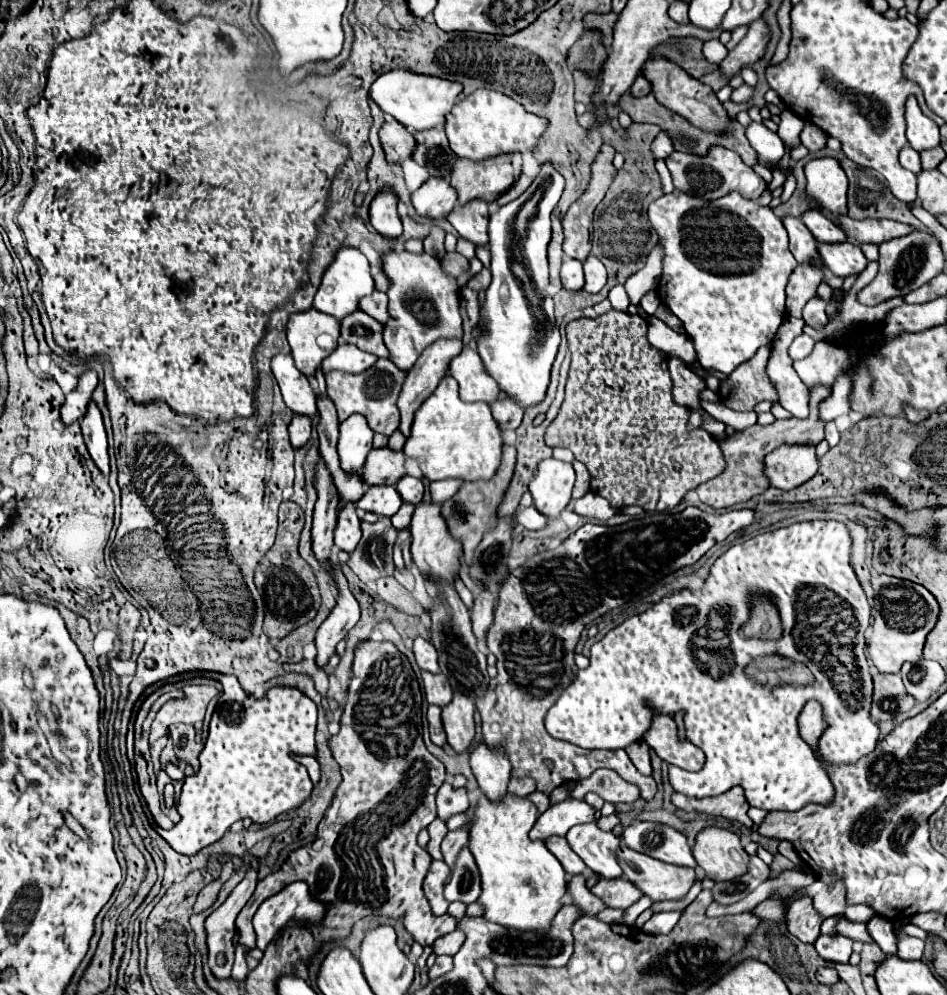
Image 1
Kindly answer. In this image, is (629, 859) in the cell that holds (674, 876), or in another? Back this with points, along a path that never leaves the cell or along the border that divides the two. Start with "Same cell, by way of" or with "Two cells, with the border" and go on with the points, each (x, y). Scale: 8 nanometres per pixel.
Same cell, by way of (652, 872)

